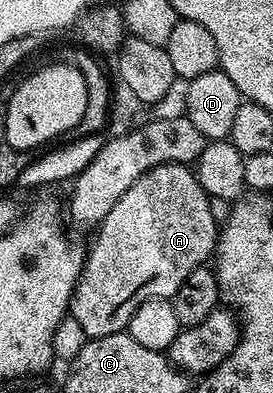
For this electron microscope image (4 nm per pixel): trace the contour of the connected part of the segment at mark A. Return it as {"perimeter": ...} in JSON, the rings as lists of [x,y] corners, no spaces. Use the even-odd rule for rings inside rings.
{"perimeter":[[[157,165],[140,175],[140,179],[120,195],[112,211],[108,211],[93,234],[94,242],[88,245],[86,262],[74,288],[74,297],[70,300],[72,321],[74,317],[87,338],[123,332],[132,315],[136,315],[136,307],[140,307],[140,303],[157,297],[173,298],[180,283],[184,283],[196,267],[211,260],[214,246],[218,244],[220,225],[217,220],[214,222],[210,205],[211,198],[206,196],[195,170],[185,165]]]}

